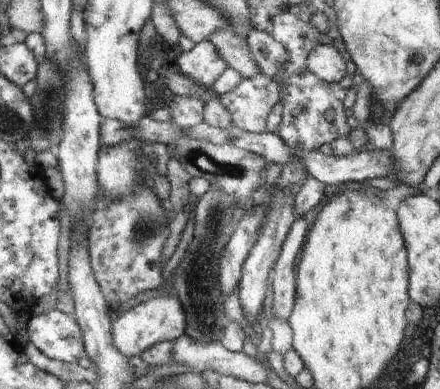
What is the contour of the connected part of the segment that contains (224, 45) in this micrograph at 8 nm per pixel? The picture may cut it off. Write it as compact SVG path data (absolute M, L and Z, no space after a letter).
M218 30L207 37L216 46L222 59L244 79L258 76L258 66L250 58L250 48L244 38L238 38L234 32Z

